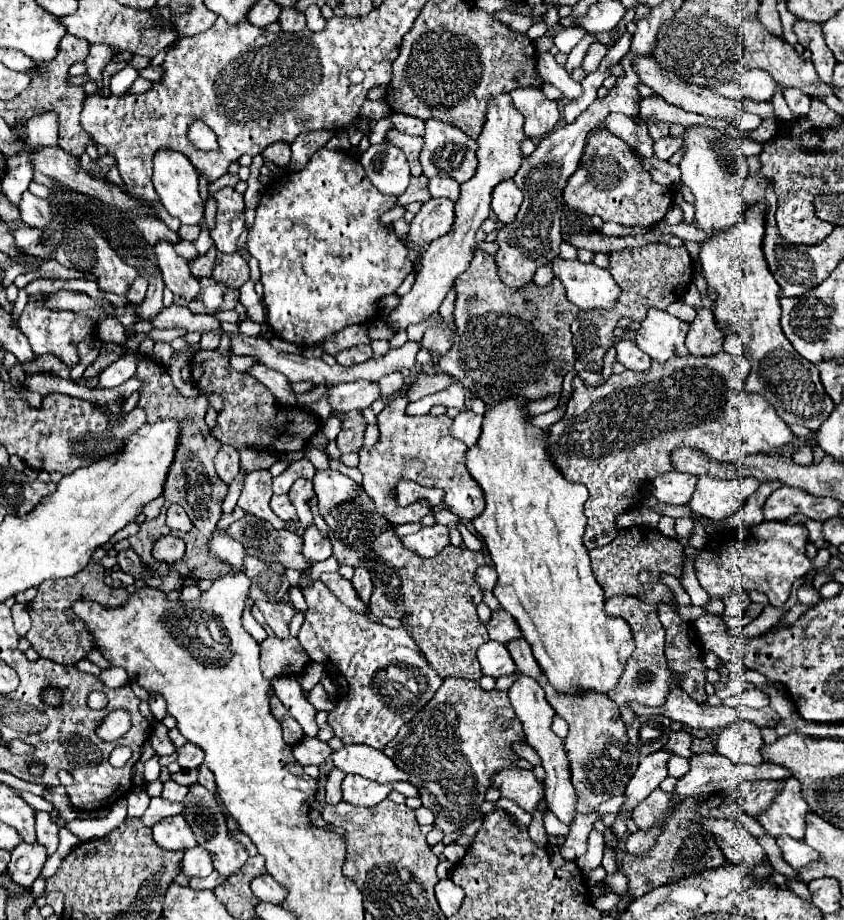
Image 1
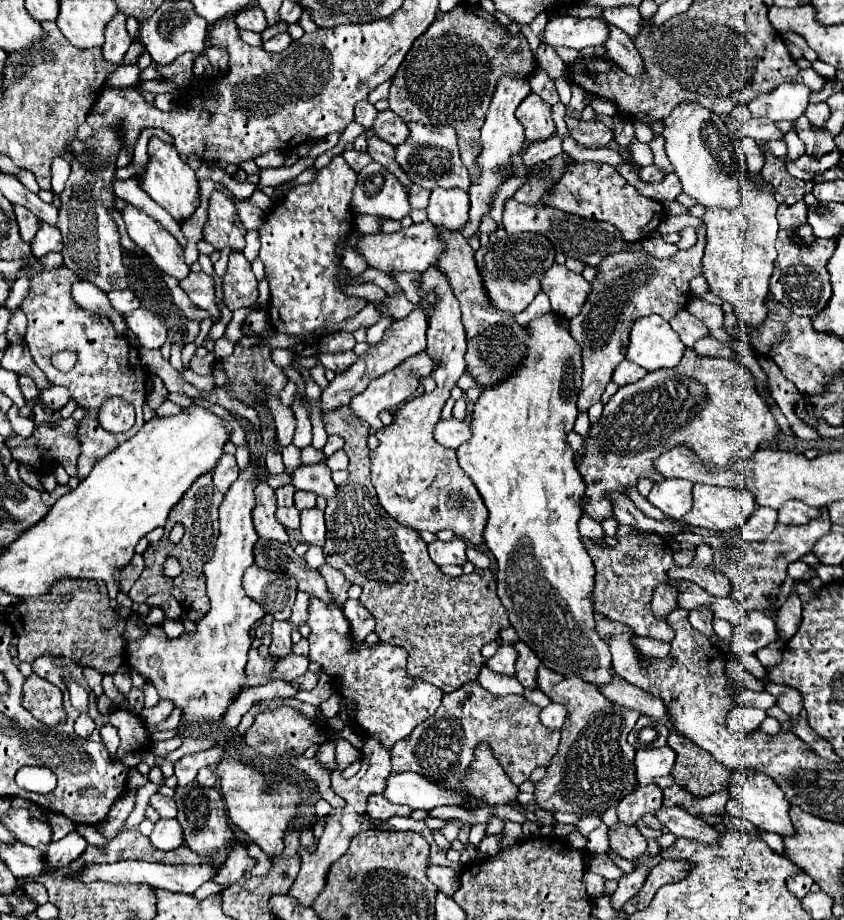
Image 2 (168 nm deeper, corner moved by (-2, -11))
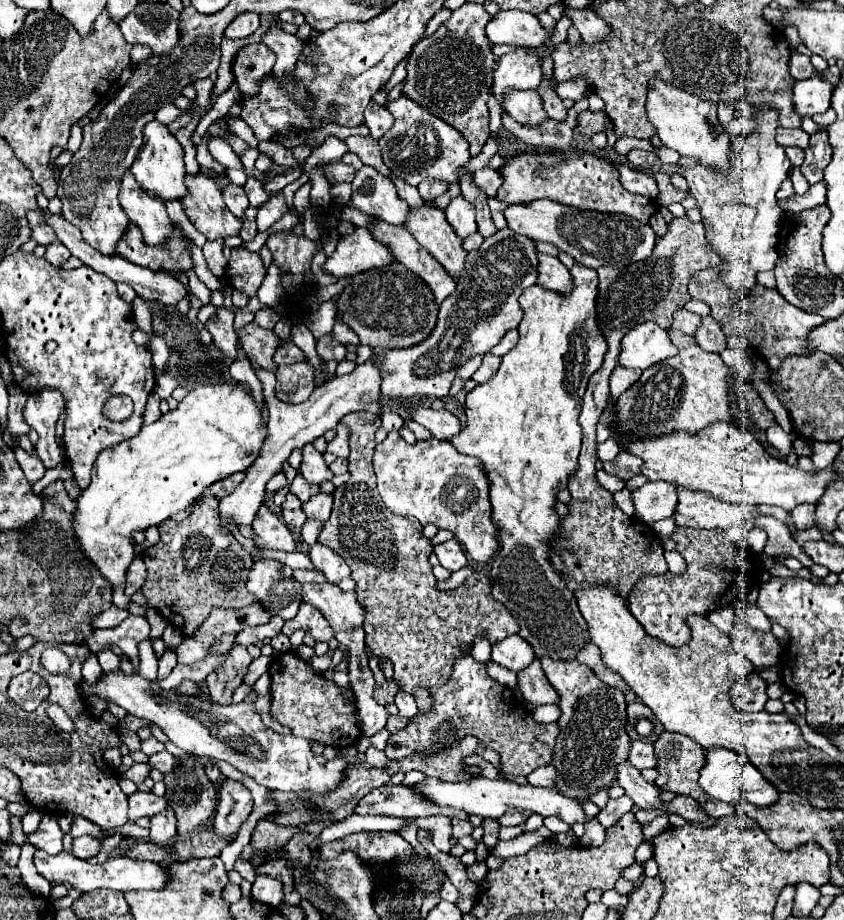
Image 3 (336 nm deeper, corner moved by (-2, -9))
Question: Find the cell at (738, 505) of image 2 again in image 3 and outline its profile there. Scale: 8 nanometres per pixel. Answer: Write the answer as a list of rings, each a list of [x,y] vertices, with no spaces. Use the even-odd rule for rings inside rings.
[[[677,488],[679,504],[675,512],[677,526],[687,528],[731,528],[745,520],[755,518],[755,508],[745,504],[729,504],[719,502],[719,498],[711,498],[711,494],[703,494],[699,490]]]

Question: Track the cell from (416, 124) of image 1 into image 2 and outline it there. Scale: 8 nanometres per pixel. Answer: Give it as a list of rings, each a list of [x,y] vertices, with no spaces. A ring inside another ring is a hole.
[[[391,110],[377,114],[377,118],[373,122],[373,132],[375,132],[377,138],[389,142],[391,146],[397,146],[403,140],[407,140],[405,122],[399,116],[395,116],[395,112],[391,112]]]

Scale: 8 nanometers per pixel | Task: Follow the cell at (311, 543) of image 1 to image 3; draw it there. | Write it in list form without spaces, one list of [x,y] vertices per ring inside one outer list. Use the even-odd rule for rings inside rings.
[[[317,494],[313,496],[309,502],[303,504],[303,510],[309,518],[313,520],[319,520],[319,522],[327,522],[329,514],[331,514],[331,506],[333,506],[333,496],[329,494]]]

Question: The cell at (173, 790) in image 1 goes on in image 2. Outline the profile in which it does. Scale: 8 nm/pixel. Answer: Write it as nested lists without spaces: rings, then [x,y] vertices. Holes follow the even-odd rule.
[[[155,794],[155,796],[151,796],[149,804],[159,812],[161,818],[175,818],[175,800],[173,798]]]

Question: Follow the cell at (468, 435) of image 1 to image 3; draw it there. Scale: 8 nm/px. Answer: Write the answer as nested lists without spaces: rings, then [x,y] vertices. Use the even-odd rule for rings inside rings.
[[[415,404],[411,406],[409,416],[425,426],[437,440],[451,440],[451,436],[459,434],[461,430],[459,418],[449,410],[431,410],[425,404]]]

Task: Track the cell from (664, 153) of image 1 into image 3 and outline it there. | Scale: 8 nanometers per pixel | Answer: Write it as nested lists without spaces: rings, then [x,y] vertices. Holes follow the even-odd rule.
[[[623,164],[619,168],[619,174],[621,174],[621,184],[629,190],[629,192],[635,192],[635,194],[643,194],[647,198],[655,198],[657,196],[657,182],[651,174],[643,172],[643,170],[635,170],[627,164]]]

